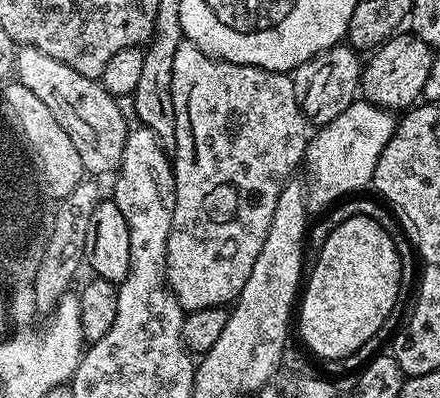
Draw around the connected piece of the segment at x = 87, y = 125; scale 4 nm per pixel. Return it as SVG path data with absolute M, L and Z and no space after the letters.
M18 47L16 69L30 97L43 102L55 114L59 126L67 130L75 150L79 150L79 158L83 158L86 173L116 173L121 167L131 124L125 120L114 96L100 82L71 70L71 66L59 62L59 58L51 58L51 54L43 54L38 48Z

